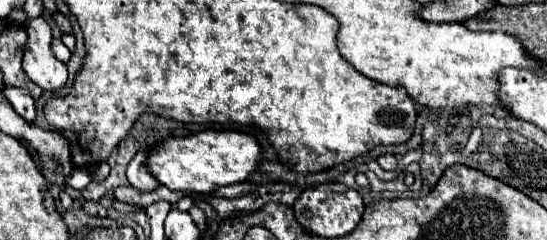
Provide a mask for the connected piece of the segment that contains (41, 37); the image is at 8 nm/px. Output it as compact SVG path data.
M36 17L36 19L26 19L24 29L28 33L24 59L22 59L24 73L42 91L60 89L68 79L68 69L60 59L56 59L56 55L50 49L52 43L50 25L42 17Z

